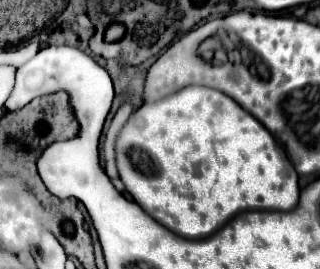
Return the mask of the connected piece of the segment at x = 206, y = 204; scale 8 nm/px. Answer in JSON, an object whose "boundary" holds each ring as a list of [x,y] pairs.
{"boundary":[[[187,86],[181,92],[175,92],[173,96],[159,100],[157,104],[143,104],[137,112],[133,112],[129,122],[125,124],[125,128],[121,130],[121,134],[117,138],[117,168],[119,168],[119,176],[121,176],[127,192],[131,194],[131,198],[149,216],[153,216],[159,224],[163,224],[165,228],[169,228],[171,232],[175,232],[183,238],[205,238],[205,236],[213,234],[217,228],[225,226],[241,210],[291,210],[297,206],[297,200],[299,200],[299,184],[297,184],[299,176],[297,176],[295,168],[291,166],[291,162],[287,160],[283,148],[271,136],[271,132],[257,118],[253,118],[249,112],[245,112],[235,100],[231,100],[229,96],[225,96],[219,90],[205,88],[205,86]]]}

